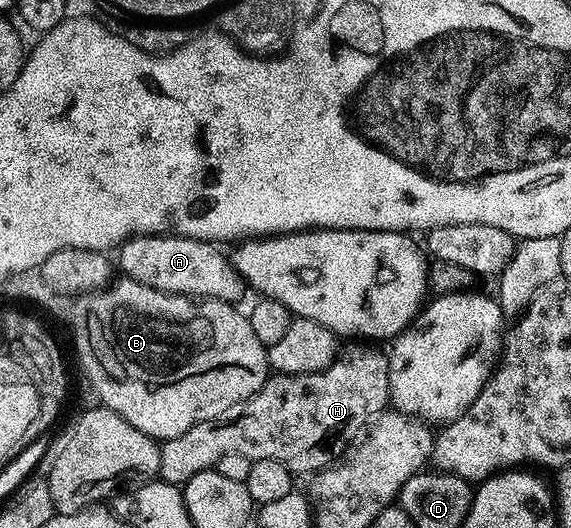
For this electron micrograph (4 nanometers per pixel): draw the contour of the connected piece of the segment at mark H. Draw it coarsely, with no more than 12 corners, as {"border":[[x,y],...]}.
{"border":[[366,342],[165,441],[184,486],[224,454],[321,472],[391,403]]}

